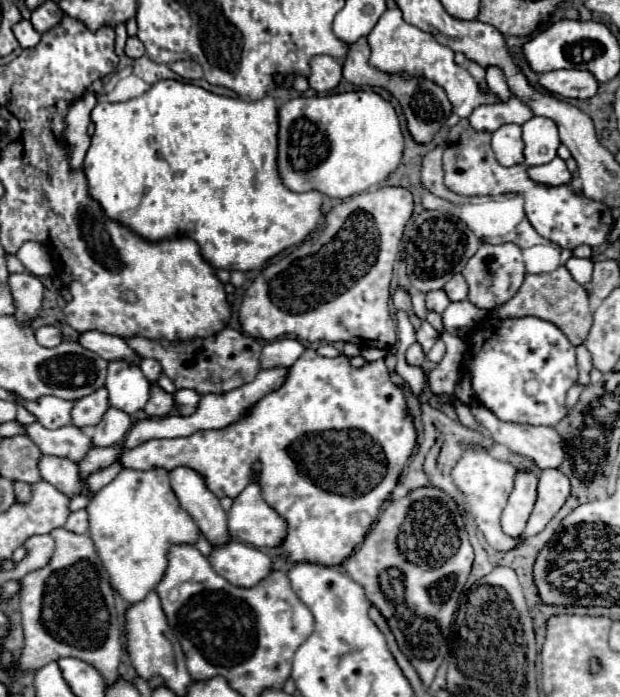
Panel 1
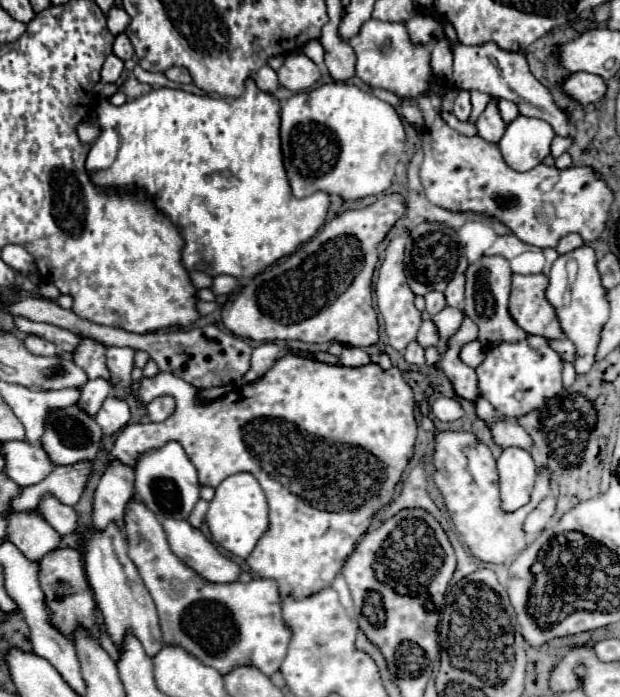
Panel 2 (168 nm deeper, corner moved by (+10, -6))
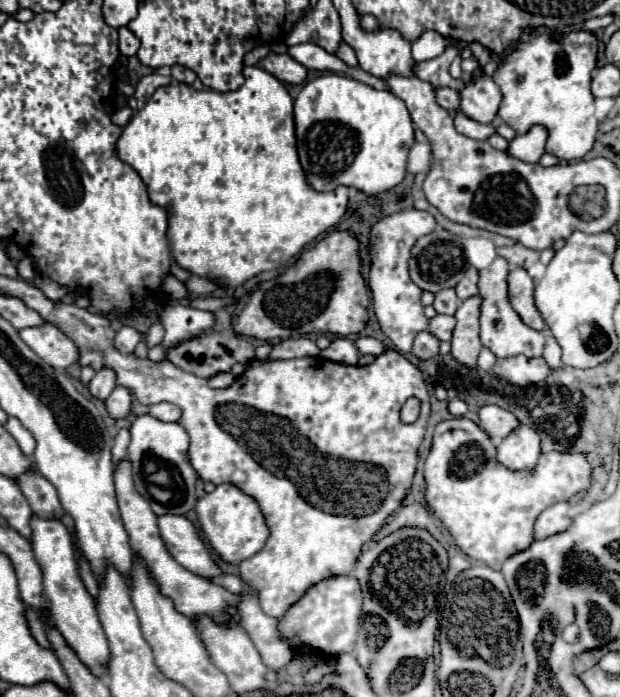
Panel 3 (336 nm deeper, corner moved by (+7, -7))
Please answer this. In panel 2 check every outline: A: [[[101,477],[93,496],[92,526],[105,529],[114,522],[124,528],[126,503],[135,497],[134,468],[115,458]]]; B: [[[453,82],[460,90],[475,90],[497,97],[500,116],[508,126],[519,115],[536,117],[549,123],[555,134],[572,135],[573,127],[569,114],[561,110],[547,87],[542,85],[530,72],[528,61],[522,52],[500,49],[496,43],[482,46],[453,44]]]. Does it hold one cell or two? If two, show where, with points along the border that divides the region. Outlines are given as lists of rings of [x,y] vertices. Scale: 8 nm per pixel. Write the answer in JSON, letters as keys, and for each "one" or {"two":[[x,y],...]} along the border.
{"A":"one","B":{"two":[[498,99],[506,98],[511,100],[516,105],[519,114]]}}

